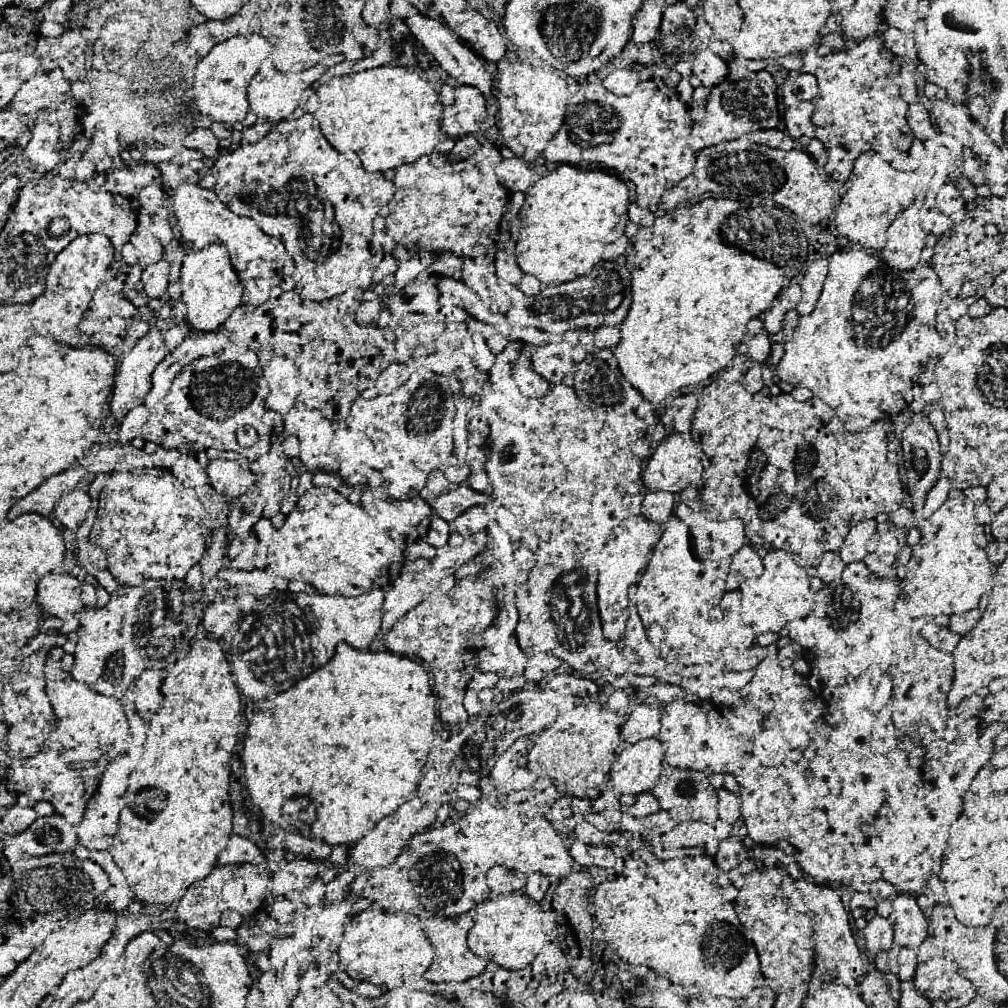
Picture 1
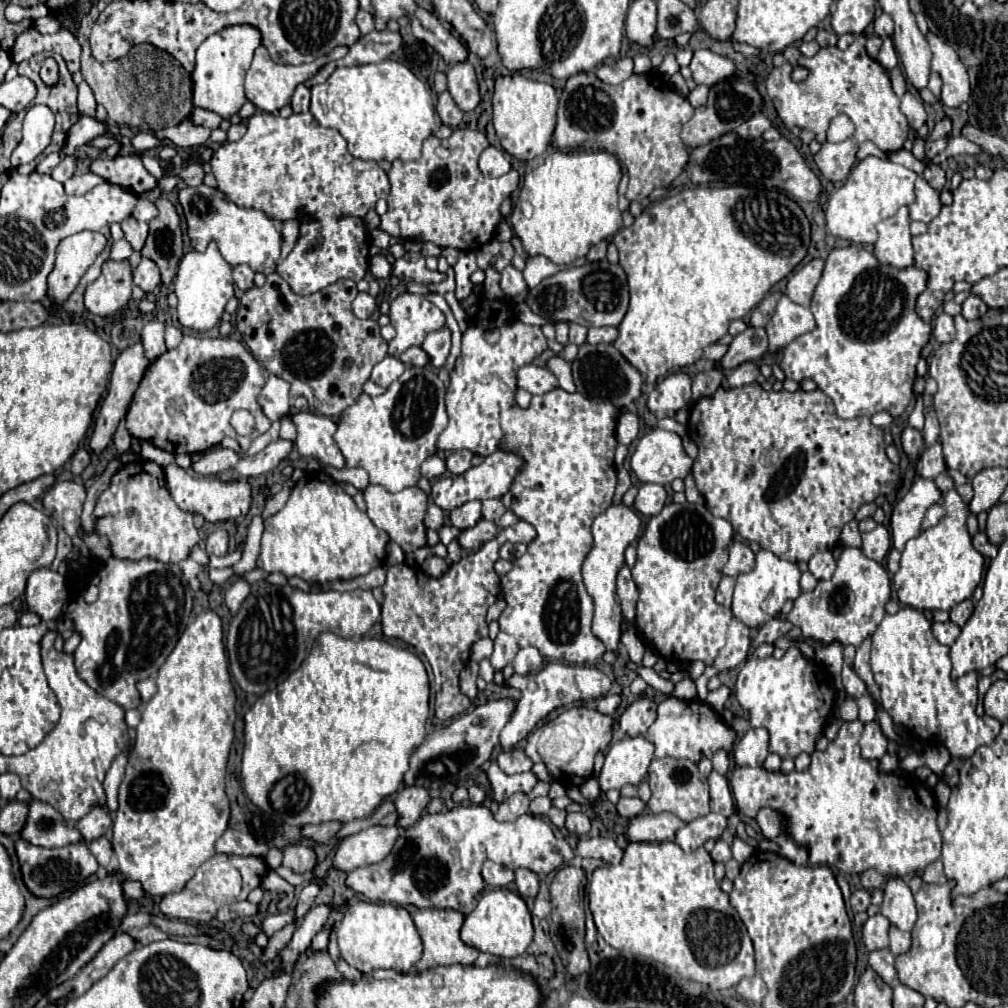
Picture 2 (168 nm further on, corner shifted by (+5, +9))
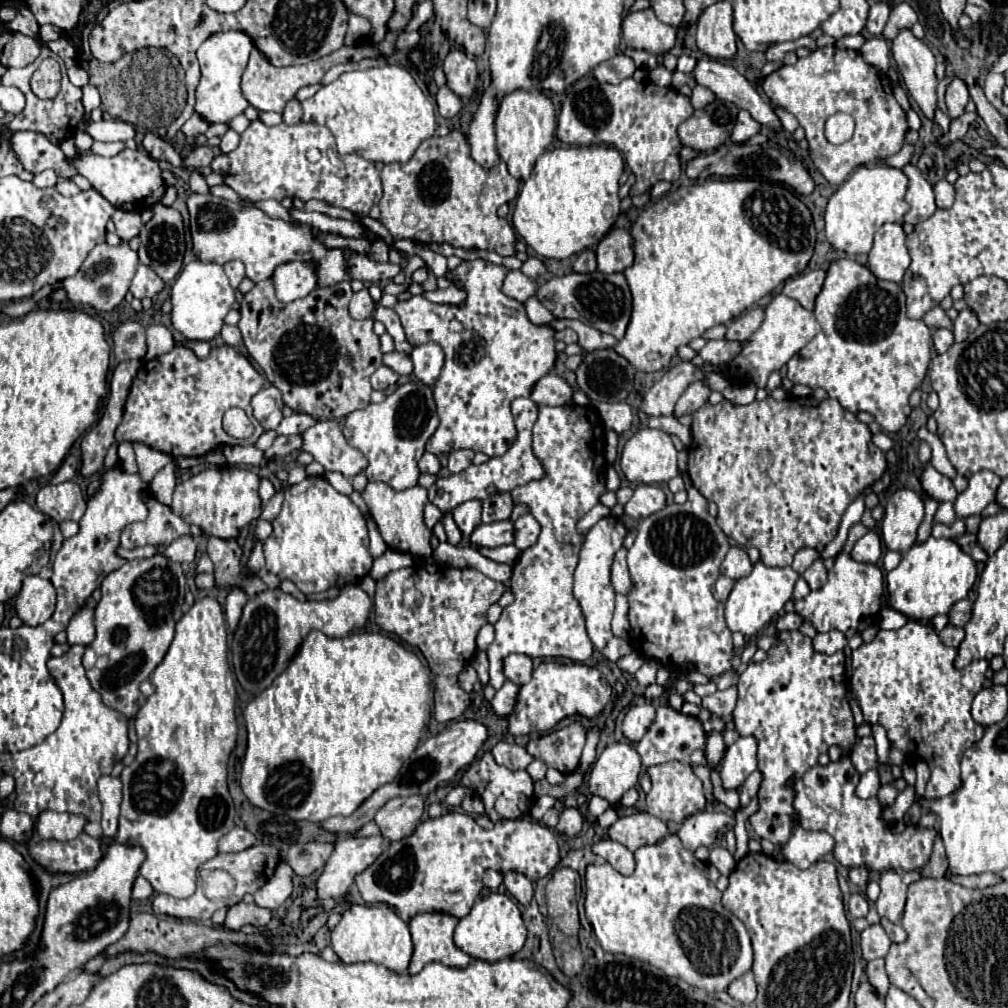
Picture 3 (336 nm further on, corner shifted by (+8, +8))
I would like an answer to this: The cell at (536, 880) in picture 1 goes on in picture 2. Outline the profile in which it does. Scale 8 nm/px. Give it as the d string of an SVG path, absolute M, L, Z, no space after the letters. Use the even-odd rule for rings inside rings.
M527 868L515 870L515 884L517 884L517 890L521 896L535 898L539 892L539 878L535 872L531 872Z

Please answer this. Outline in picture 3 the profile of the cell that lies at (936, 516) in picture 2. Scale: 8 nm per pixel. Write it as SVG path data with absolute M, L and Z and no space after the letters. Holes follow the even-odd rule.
M978 471L970 477L966 491L962 491L958 495L958 499L954 501L954 511L958 519L966 519L970 515L980 515L984 511L984 507L994 501L998 485L1000 485L1000 477L992 471Z

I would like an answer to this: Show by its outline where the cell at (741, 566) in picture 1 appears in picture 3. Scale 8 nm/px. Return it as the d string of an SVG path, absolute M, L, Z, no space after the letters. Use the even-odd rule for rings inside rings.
M732 547L724 561L722 561L722 575L730 577L730 579L742 579L746 575L750 575L752 571L752 561L746 555L744 547Z

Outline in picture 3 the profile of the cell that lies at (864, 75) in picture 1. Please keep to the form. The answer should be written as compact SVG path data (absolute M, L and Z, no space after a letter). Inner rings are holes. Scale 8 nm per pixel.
M816 49L794 65L784 65L764 77L762 87L774 107L792 113L800 127L804 127L806 141L810 143L810 159L832 185L842 185L858 165L886 159L904 145L904 135L908 131L906 113L892 95L888 75L868 65L854 49ZM838 111L850 113L856 119L856 133L848 143L832 145L824 137L824 121Z

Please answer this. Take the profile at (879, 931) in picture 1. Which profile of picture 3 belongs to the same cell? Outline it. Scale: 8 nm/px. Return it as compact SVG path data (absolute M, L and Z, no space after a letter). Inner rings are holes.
M880 923L870 925L862 931L862 955L866 961L878 959L878 957L886 957L888 949L890 949L890 937L886 935L886 931L882 929Z

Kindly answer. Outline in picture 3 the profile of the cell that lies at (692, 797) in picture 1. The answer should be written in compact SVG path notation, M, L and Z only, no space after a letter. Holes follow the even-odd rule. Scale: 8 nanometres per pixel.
M680 761L678 763L662 763L662 765L652 765L646 771L652 779L652 789L646 795L646 807L648 807L650 815L654 815L662 821L682 823L686 817L690 817L706 807L702 781L694 775L694 771L688 763L680 763Z

